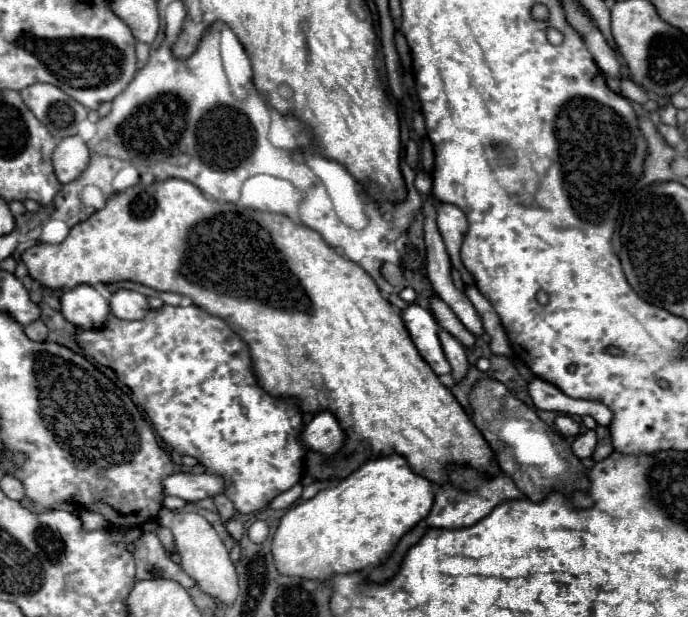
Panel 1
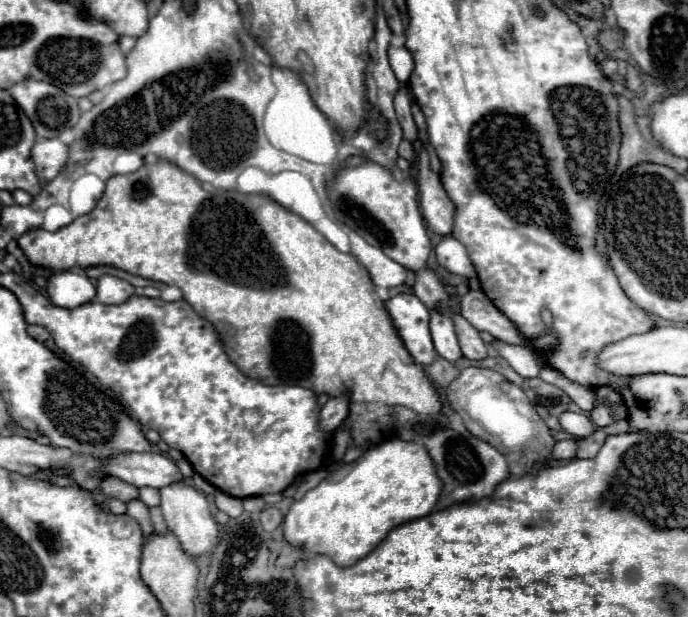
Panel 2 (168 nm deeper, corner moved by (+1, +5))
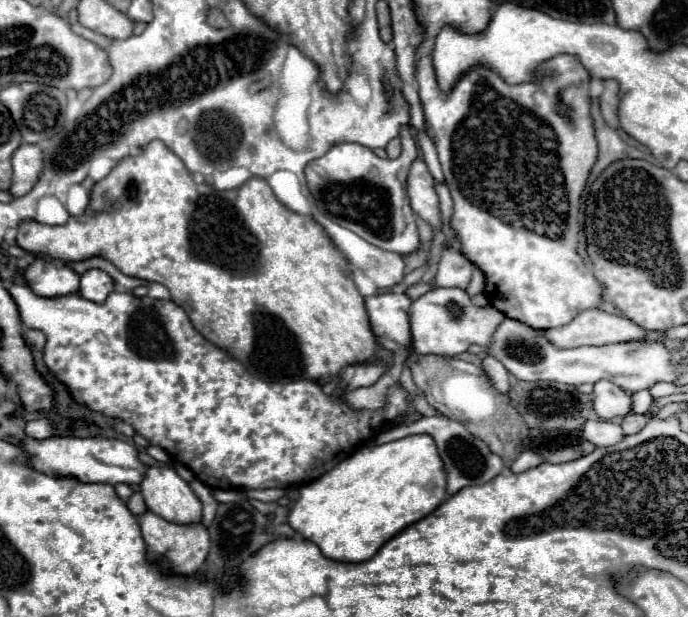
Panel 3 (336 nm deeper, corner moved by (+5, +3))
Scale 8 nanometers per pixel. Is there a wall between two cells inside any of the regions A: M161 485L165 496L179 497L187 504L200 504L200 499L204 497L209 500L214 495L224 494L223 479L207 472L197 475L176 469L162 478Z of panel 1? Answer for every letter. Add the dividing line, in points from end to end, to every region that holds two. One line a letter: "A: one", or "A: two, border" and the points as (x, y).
A: one

